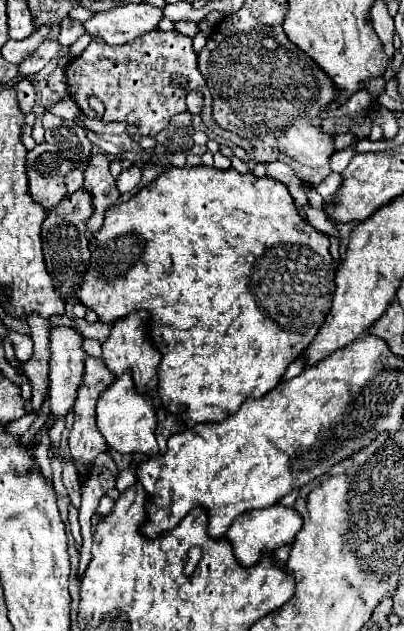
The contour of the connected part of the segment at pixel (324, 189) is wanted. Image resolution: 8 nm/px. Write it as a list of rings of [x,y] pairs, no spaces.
[[[332,172],[328,178],[324,178],[324,182],[316,190],[328,202],[328,200],[332,200],[332,192],[336,192],[338,186],[340,186],[340,174],[334,174]]]

